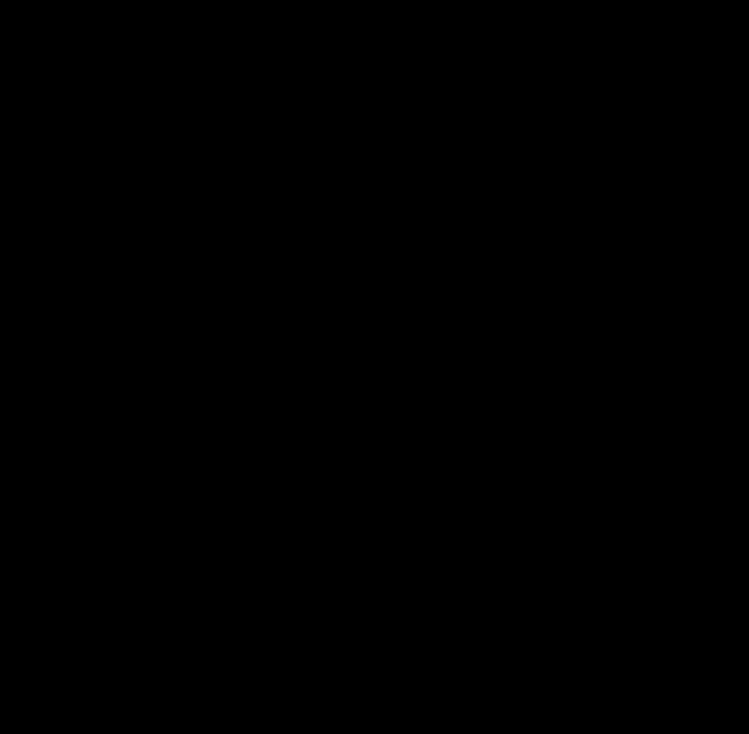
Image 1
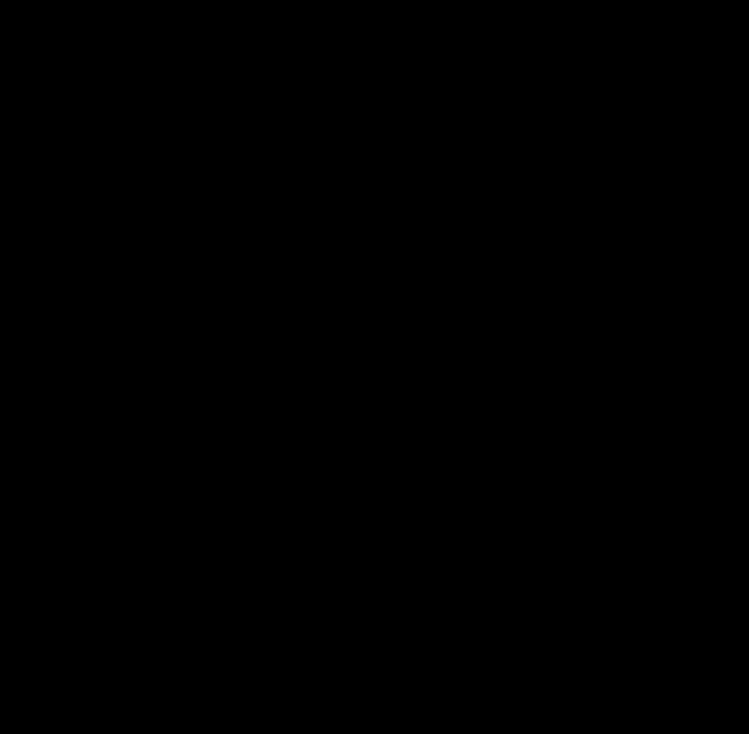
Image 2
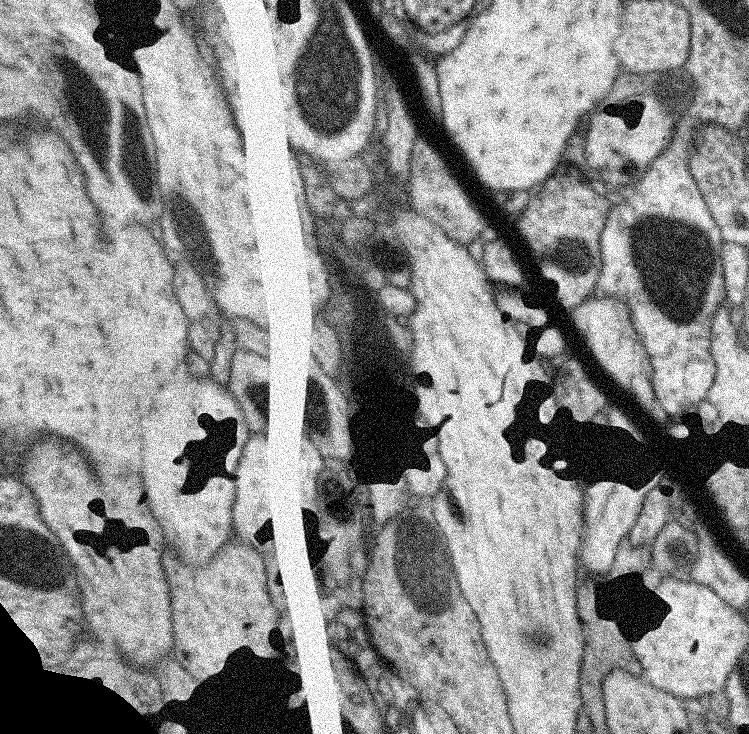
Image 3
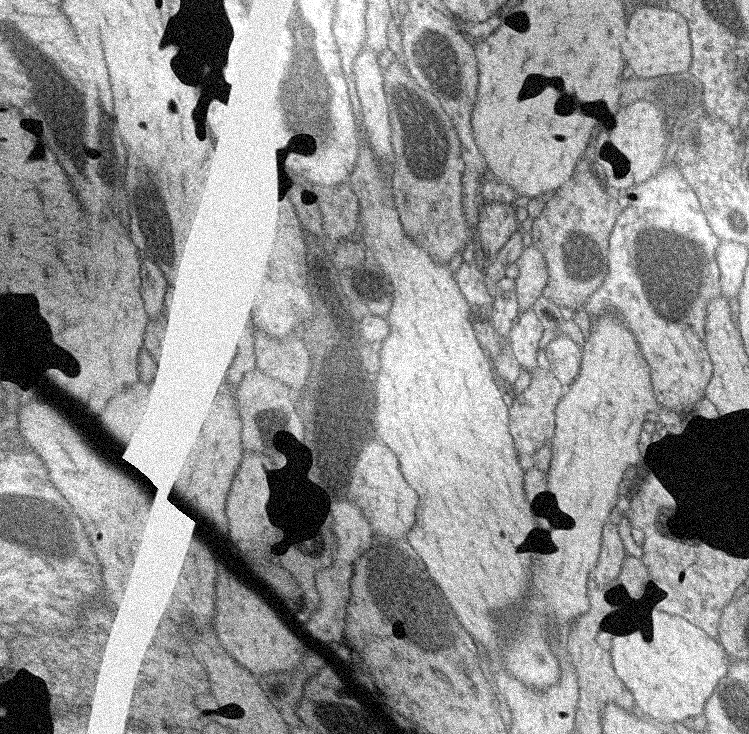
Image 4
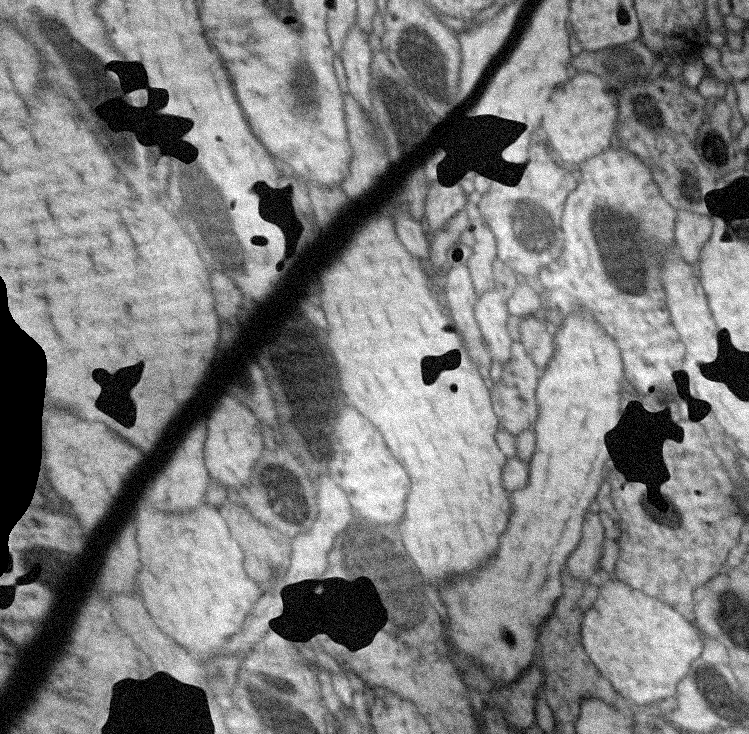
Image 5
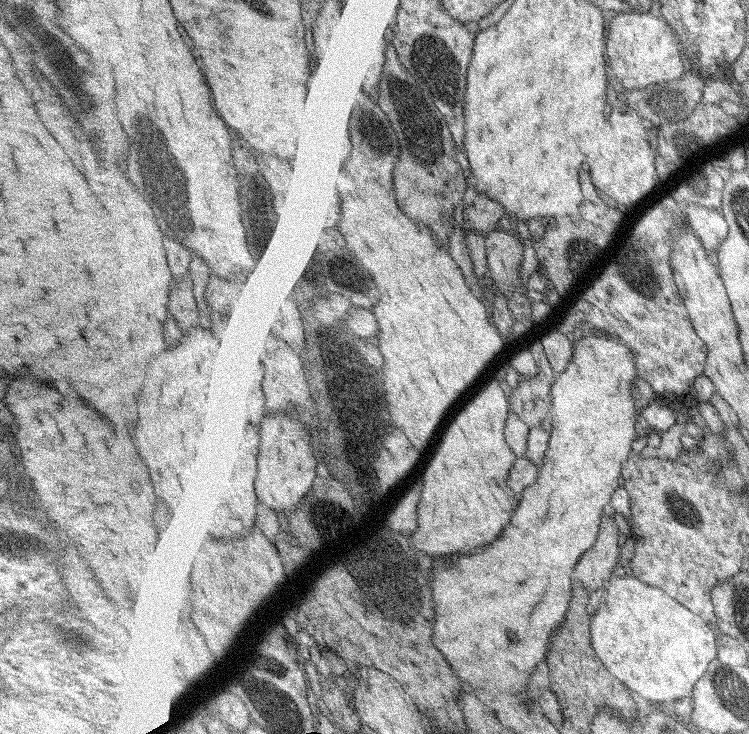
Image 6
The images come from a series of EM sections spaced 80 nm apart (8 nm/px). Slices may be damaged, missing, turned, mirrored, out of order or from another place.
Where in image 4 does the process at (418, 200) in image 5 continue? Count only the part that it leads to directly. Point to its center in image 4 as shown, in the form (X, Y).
(443, 59)

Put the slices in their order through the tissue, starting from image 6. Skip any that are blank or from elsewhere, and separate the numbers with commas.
6, 5, 4, 3

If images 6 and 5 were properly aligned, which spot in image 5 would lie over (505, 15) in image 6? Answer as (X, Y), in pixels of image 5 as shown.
(497, 12)

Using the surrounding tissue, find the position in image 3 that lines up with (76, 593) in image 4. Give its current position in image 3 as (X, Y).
(58, 617)

